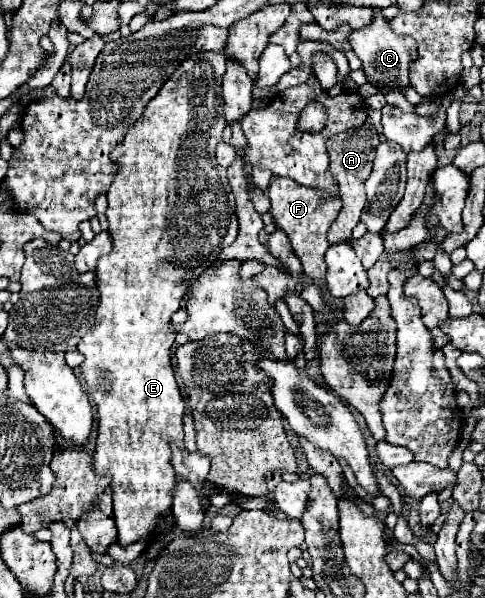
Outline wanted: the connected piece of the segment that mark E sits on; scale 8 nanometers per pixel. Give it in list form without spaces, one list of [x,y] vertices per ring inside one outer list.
[[[208,51],[208,53],[198,53],[198,55],[188,57],[172,73],[172,77],[162,85],[162,89],[156,93],[156,97],[144,109],[142,117],[128,129],[124,141],[112,151],[112,155],[120,163],[120,171],[116,175],[116,179],[112,181],[110,189],[108,189],[108,209],[106,209],[106,217],[108,217],[108,223],[110,223],[108,231],[112,235],[114,247],[108,255],[100,257],[100,261],[96,265],[96,283],[100,287],[96,323],[78,343],[78,351],[84,355],[84,363],[80,365],[82,379],[84,379],[86,389],[90,393],[90,401],[96,403],[96,411],[98,411],[98,439],[96,439],[96,453],[94,453],[94,473],[98,477],[108,475],[112,479],[110,489],[112,489],[112,499],[114,499],[114,521],[116,521],[116,529],[118,529],[118,543],[128,547],[136,541],[146,541],[146,549],[140,553],[140,559],[144,563],[156,561],[160,557],[160,553],[168,545],[166,537],[172,533],[172,523],[168,523],[168,521],[172,517],[170,509],[172,509],[172,493],[176,489],[176,473],[174,473],[172,463],[170,463],[170,457],[172,457],[170,445],[176,443],[182,451],[186,449],[184,447],[184,431],[182,431],[184,399],[178,391],[174,371],[172,371],[172,365],[170,365],[170,347],[174,345],[174,333],[166,327],[166,321],[170,321],[172,313],[180,309],[184,285],[188,285],[188,281],[196,281],[196,277],[200,277],[200,273],[204,273],[204,269],[210,267],[210,263],[216,259],[216,255],[224,247],[232,245],[236,235],[238,235],[238,221],[236,221],[236,213],[234,213],[236,205],[234,205],[234,195],[230,191],[230,183],[228,183],[228,177],[226,177],[226,169],[220,167],[218,161],[214,161],[216,145],[222,141],[222,131],[226,127],[224,99],[222,99],[222,75],[224,75],[224,71],[226,71],[224,53],[210,53]]]

